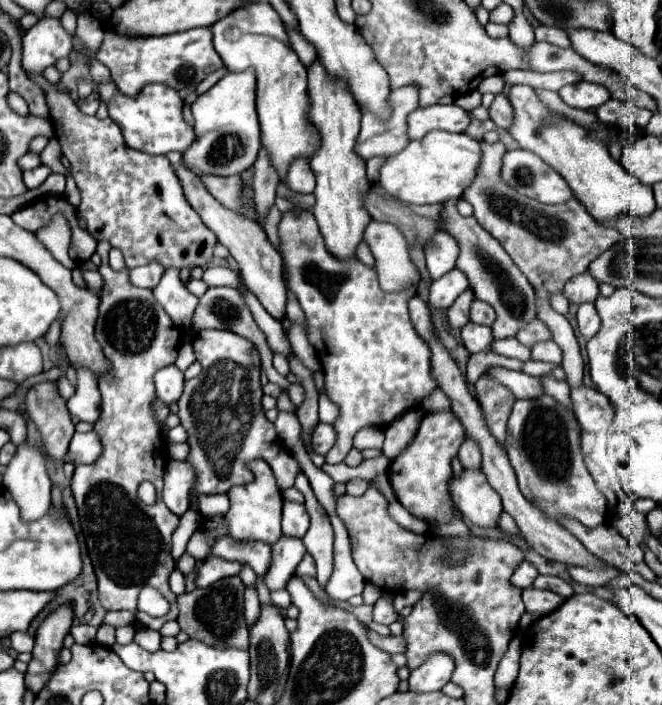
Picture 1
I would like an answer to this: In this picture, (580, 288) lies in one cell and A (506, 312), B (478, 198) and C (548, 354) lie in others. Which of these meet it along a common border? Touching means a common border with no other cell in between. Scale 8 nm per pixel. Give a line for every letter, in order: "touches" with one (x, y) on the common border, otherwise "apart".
A: apart
B: touches (572, 277)
C: apart

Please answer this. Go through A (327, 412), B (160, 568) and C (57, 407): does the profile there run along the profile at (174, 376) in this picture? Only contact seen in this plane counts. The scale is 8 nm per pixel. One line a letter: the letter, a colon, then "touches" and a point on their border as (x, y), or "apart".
A: apart
B: touches (154, 381)
C: apart

